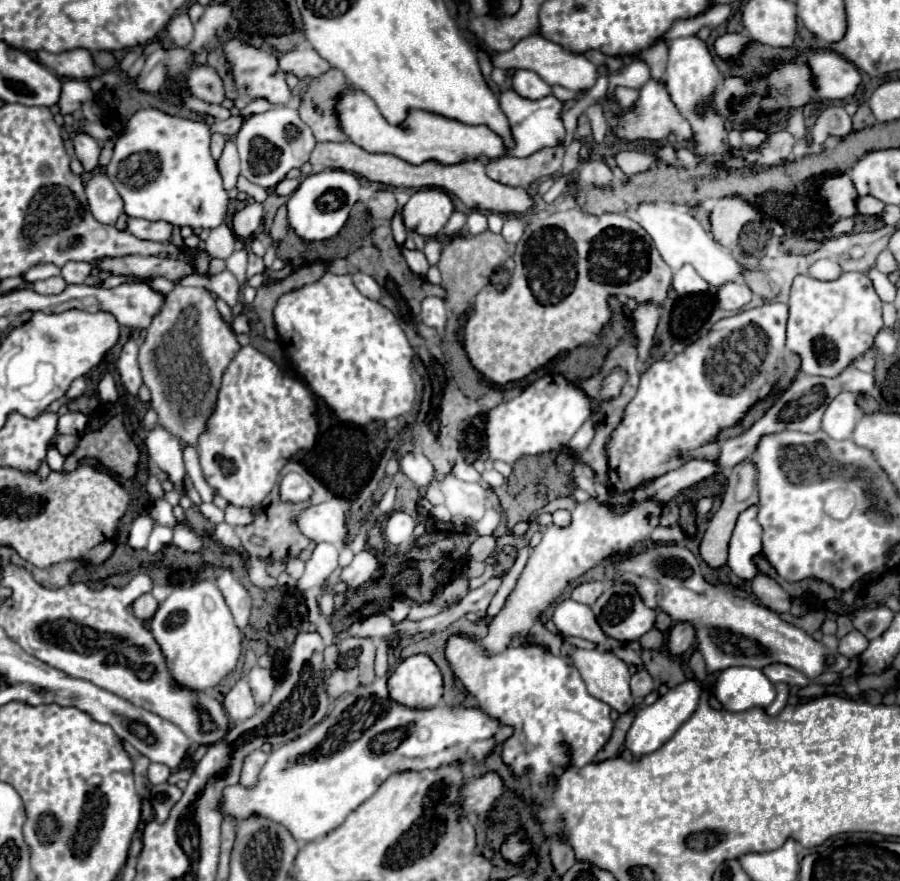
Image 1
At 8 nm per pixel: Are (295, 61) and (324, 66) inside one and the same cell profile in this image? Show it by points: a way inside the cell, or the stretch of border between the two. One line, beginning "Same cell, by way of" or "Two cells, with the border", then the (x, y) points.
Same cell, by way of (309, 60)

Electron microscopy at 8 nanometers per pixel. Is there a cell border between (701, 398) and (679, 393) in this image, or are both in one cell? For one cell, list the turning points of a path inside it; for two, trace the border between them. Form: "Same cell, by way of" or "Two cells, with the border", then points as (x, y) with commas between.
Same cell, by way of (690, 402)

